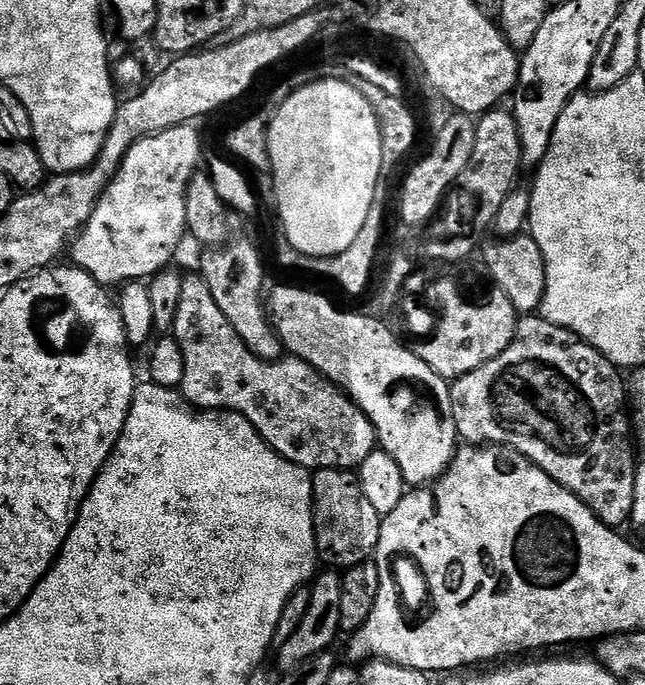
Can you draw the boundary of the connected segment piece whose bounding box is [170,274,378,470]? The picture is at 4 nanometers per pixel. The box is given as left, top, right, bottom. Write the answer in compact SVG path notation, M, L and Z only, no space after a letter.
M188 274L184 276L182 295L178 302L178 314L174 318L170 332L178 342L178 346L182 346L182 363L186 366L186 371L182 374L179 391L193 409L237 412L239 416L246 418L246 422L250 422L250 426L254 426L254 430L279 456L309 470L317 468L347 468L356 470L359 469L362 462L366 462L366 458L370 458L372 452L377 451L376 431L370 422L370 418L366 414L362 414L362 410L341 388L329 382L318 369L311 368L301 356L285 354L279 360L263 360L254 354L250 354L250 350L246 350L246 342L242 342L242 338L238 338L238 333L234 331L234 326L230 326L230 322L226 322L226 314L222 314L222 310L218 310L218 302L214 302L214 294L210 294L210 286L206 286L206 282L200 275L192 274L190 276Z

